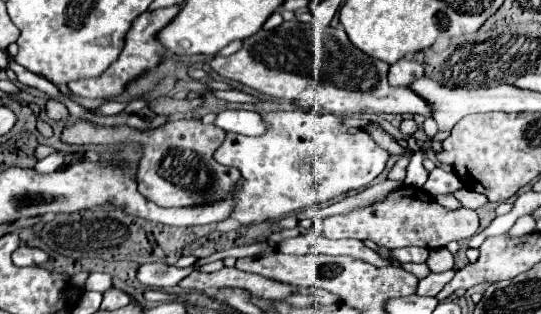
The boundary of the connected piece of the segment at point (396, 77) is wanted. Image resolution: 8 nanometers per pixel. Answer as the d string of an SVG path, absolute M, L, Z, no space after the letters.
M399 59L397 63L393 63L389 67L389 83L391 85L399 85L399 87L407 87L413 79L423 75L423 67L413 61L413 59Z

